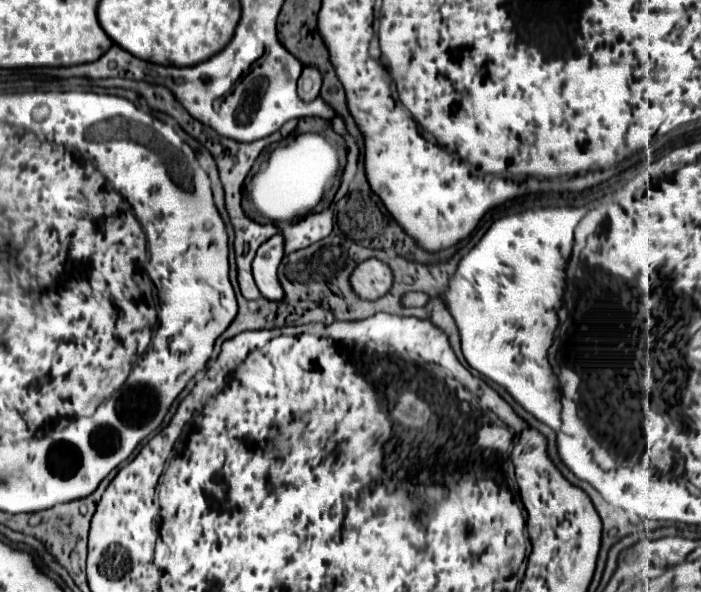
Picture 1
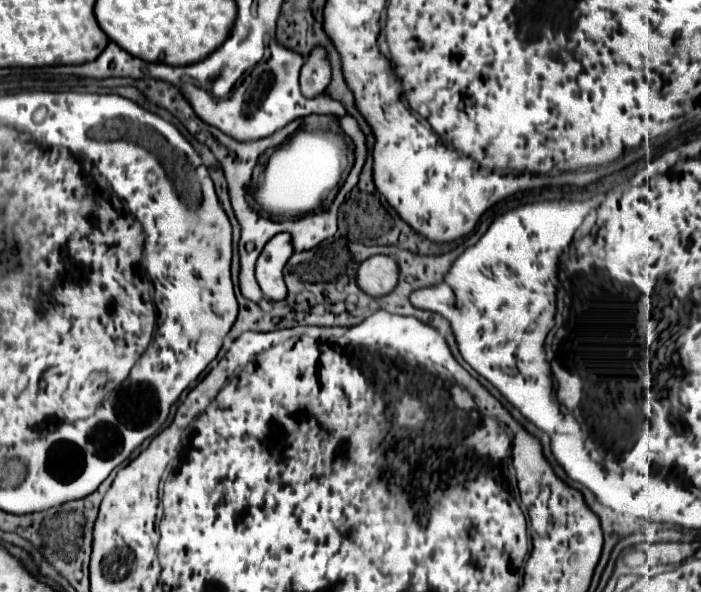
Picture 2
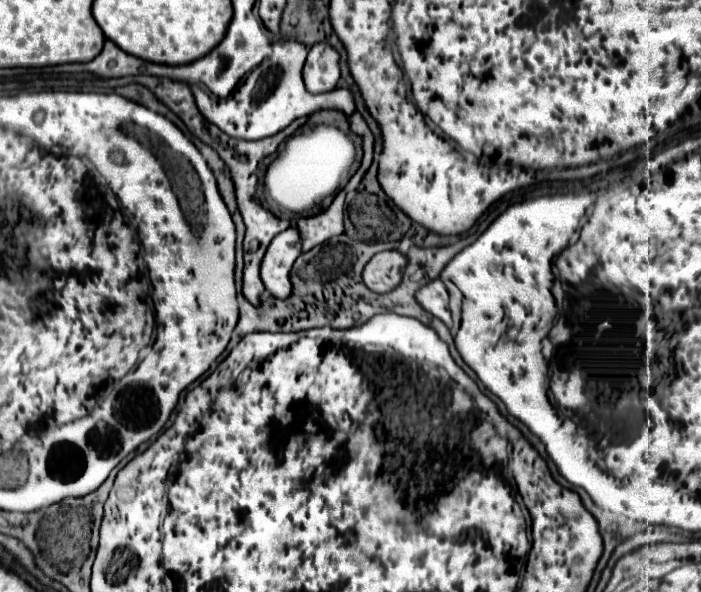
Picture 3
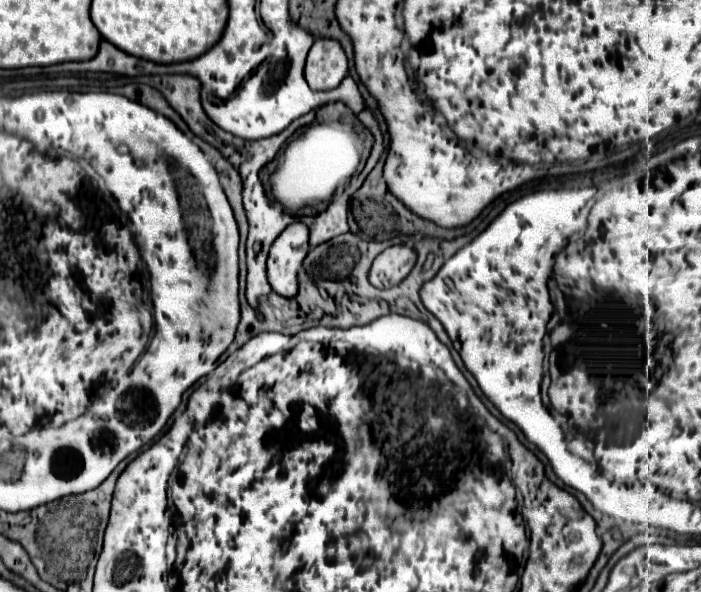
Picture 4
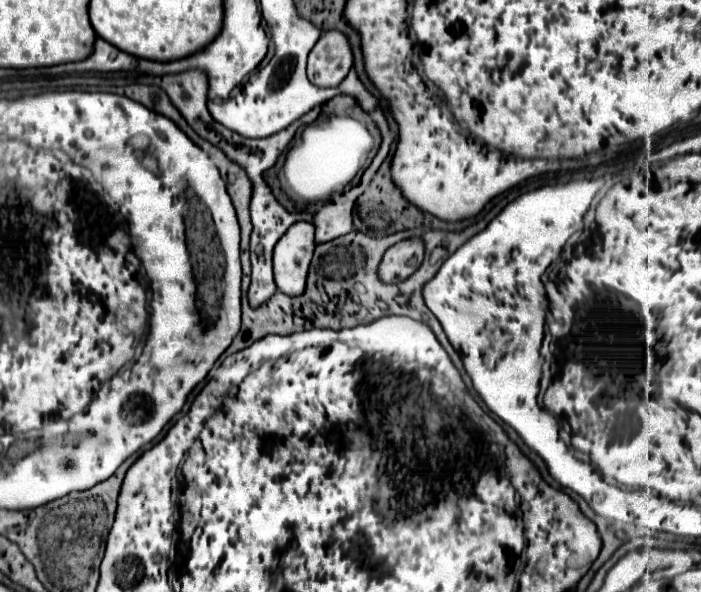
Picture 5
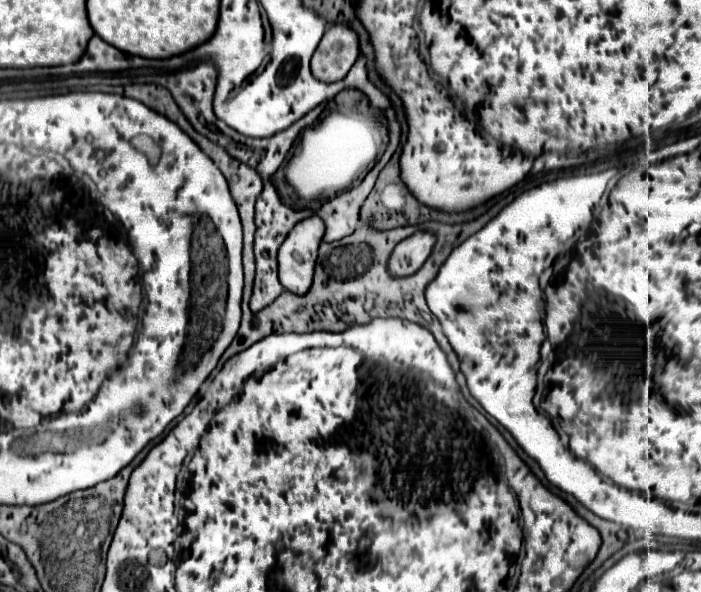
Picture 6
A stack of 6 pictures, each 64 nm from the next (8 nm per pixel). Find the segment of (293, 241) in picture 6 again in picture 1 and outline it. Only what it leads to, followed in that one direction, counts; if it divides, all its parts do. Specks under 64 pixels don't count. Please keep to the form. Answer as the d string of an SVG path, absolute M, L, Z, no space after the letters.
M276 234L258 248L256 258L252 262L254 282L266 300L282 300L284 298L284 290L276 276L282 256L284 256L284 240L280 234Z

